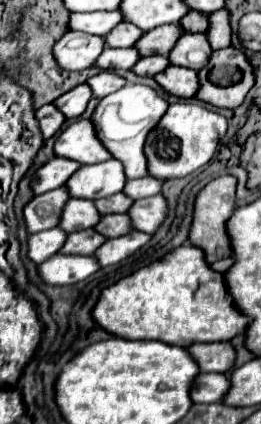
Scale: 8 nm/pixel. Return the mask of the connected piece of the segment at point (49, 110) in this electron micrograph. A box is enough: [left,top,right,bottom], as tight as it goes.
[36,105,66,139]

